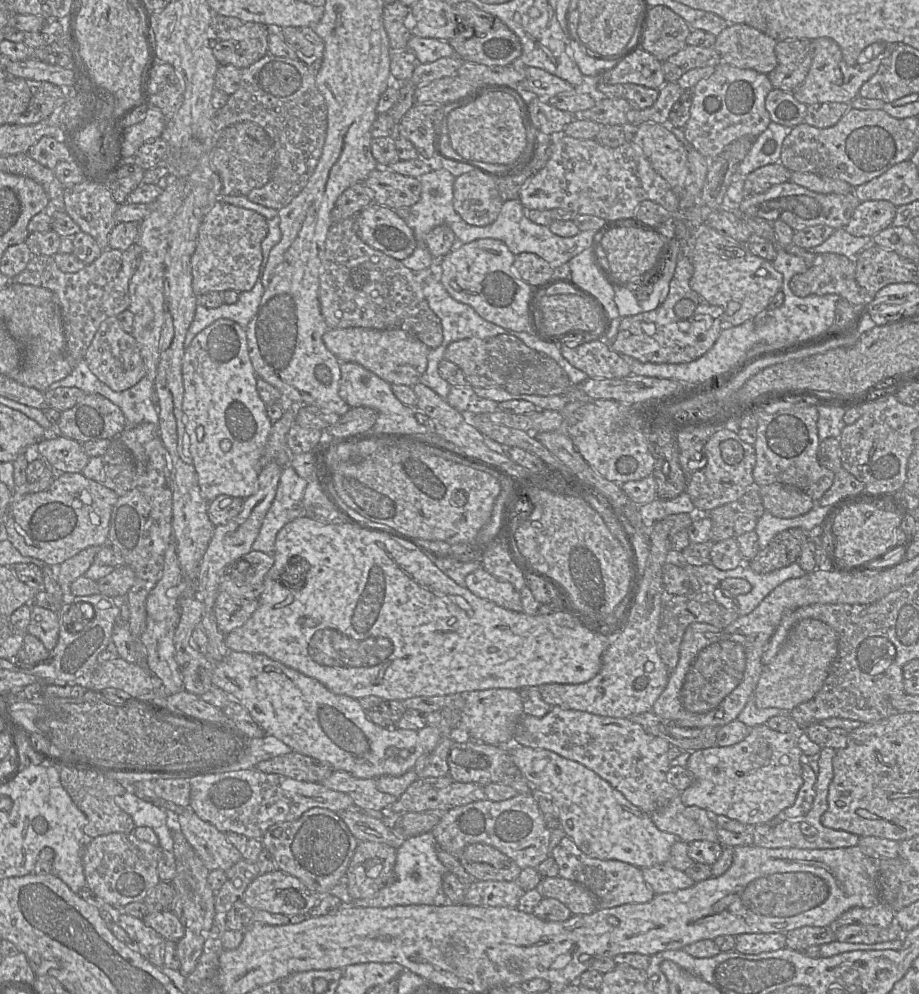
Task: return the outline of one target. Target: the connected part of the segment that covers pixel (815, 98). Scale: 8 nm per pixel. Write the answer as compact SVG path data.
M818 38L811 41L812 63L804 81L794 89L793 97L805 105L825 102L851 103L859 96L862 85L873 77L884 59L887 59L899 44L887 44L876 58L865 63L849 66L845 63L839 45L830 38Z

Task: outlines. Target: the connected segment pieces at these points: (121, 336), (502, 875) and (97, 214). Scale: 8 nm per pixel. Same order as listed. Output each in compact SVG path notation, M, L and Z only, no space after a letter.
M116 316L108 317L100 324L87 348L84 360L90 371L115 392L127 390L147 376L136 339L122 329Z
M483 844L467 845L458 856L462 867L480 881L517 881L521 868L496 848Z
M83 180L79 184L64 188L64 204L66 213L80 227L81 231L92 236L102 250L109 247L108 237L118 223L115 218L119 206L113 199L106 185Z

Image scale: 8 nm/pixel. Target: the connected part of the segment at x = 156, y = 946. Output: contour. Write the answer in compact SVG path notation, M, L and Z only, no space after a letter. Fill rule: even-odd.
M121 911L118 925L125 930L135 949L150 963L158 968L164 967L163 949L165 940L142 919Z

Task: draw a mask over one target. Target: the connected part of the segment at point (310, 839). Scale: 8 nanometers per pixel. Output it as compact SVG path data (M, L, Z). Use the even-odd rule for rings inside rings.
M311 808L295 821L270 826L261 842L274 859L278 870L298 878L319 897L330 894L347 871L358 840L338 813L326 808Z

